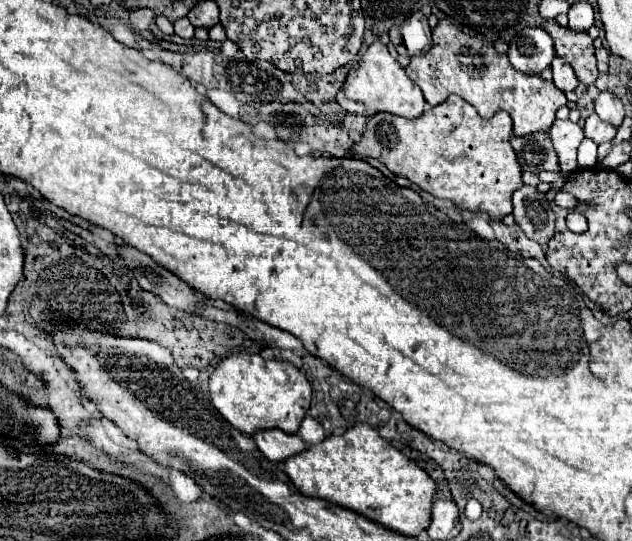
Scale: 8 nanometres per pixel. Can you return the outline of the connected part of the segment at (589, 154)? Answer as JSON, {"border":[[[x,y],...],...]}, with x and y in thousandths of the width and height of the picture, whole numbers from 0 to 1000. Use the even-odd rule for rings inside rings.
{"border":[[[922,257],[916,268],[916,287],[913,301],[926,312],[935,312],[945,305],[945,268],[935,257]]]}

